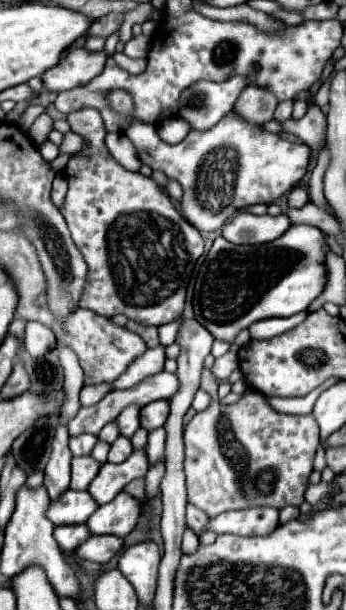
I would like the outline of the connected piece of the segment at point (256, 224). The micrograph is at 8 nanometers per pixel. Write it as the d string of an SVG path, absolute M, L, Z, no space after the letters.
M237 213L223 225L223 237L235 245L261 245L281 237L289 225L285 215L259 217L253 213Z

